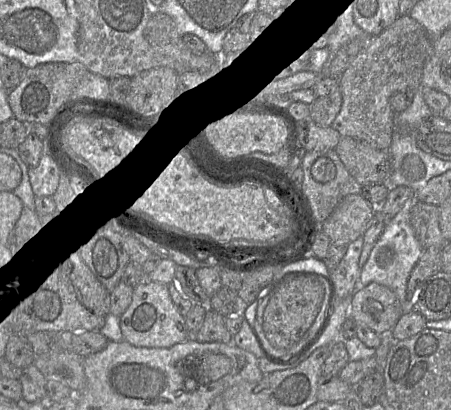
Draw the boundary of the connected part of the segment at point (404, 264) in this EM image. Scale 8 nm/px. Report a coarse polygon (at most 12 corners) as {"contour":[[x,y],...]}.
{"contour":[[414,196],[388,219],[361,268],[371,282],[395,293],[403,313],[407,281],[423,253],[410,224]]}

